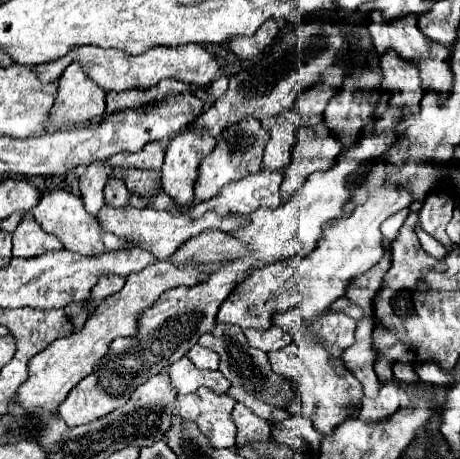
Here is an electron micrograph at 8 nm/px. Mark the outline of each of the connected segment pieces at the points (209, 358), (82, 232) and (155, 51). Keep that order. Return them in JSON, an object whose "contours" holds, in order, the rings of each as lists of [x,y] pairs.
{"contours":[[[[196,344],[196,346],[192,346],[192,350],[190,350],[186,356],[192,360],[192,364],[194,364],[196,368],[202,368],[202,370],[218,370],[220,358],[218,358],[218,354],[216,354],[214,350],[200,348],[200,346]]],[[[52,190],[46,196],[42,196],[38,206],[32,208],[32,216],[36,218],[36,222],[40,222],[42,230],[56,236],[64,244],[66,250],[82,254],[82,256],[104,254],[110,250],[126,250],[126,246],[130,246],[124,238],[118,238],[114,234],[104,234],[104,230],[100,230],[96,218],[84,210],[82,200],[64,190]]],[[[198,44],[174,46],[174,48],[154,46],[154,48],[150,48],[150,50],[146,50],[144,54],[138,54],[138,56],[124,54],[122,50],[104,50],[104,48],[96,48],[96,46],[80,46],[76,50],[72,48],[64,58],[58,58],[56,62],[44,62],[40,66],[34,66],[34,70],[36,70],[36,76],[40,78],[42,84],[58,82],[60,74],[72,62],[80,62],[80,66],[88,74],[88,78],[94,80],[106,92],[110,92],[110,90],[122,92],[122,90],[130,90],[130,88],[142,88],[144,90],[144,88],[150,88],[150,86],[158,84],[164,78],[176,78],[176,80],[186,82],[186,84],[206,86],[214,78],[222,76],[222,68],[214,60],[214,56]]]]}

